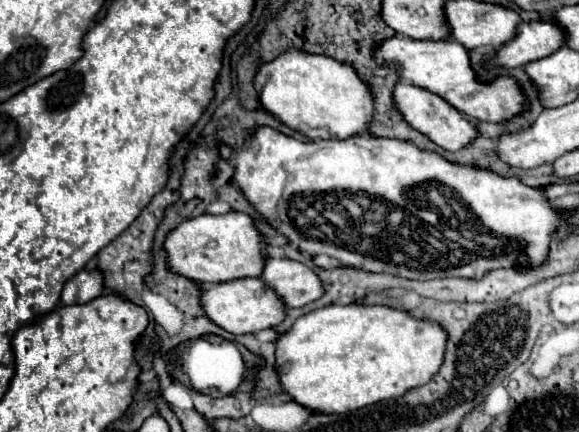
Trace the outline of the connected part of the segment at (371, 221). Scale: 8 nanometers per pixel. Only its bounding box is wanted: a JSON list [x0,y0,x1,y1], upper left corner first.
[233,126,563,280]

